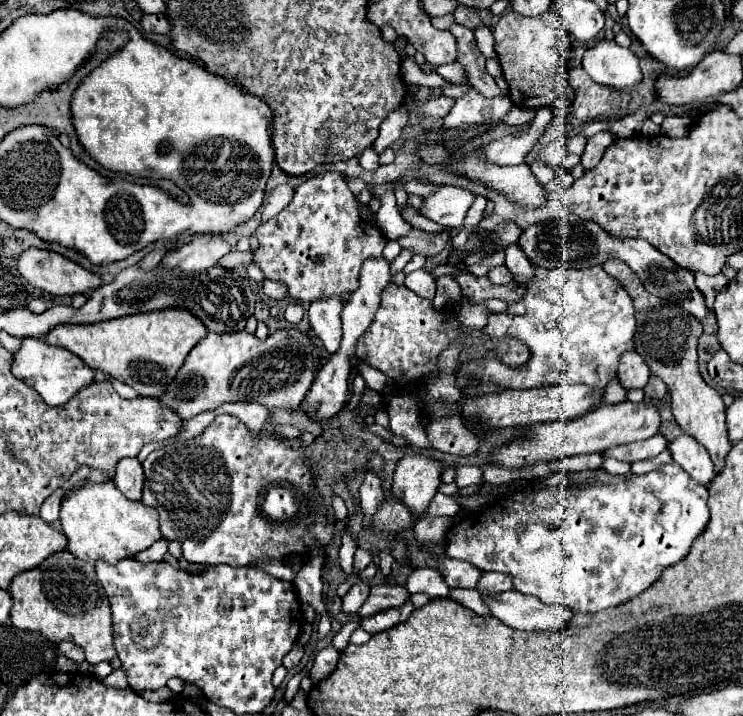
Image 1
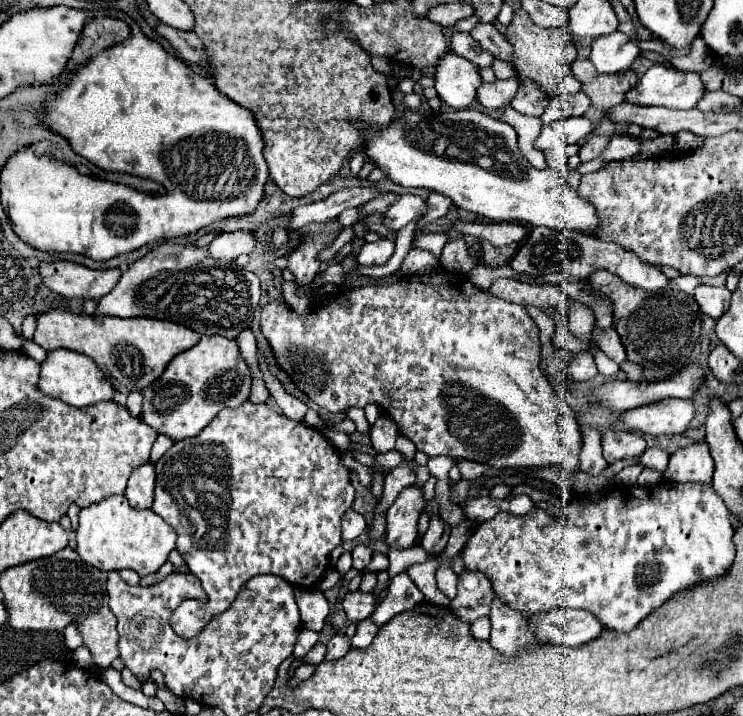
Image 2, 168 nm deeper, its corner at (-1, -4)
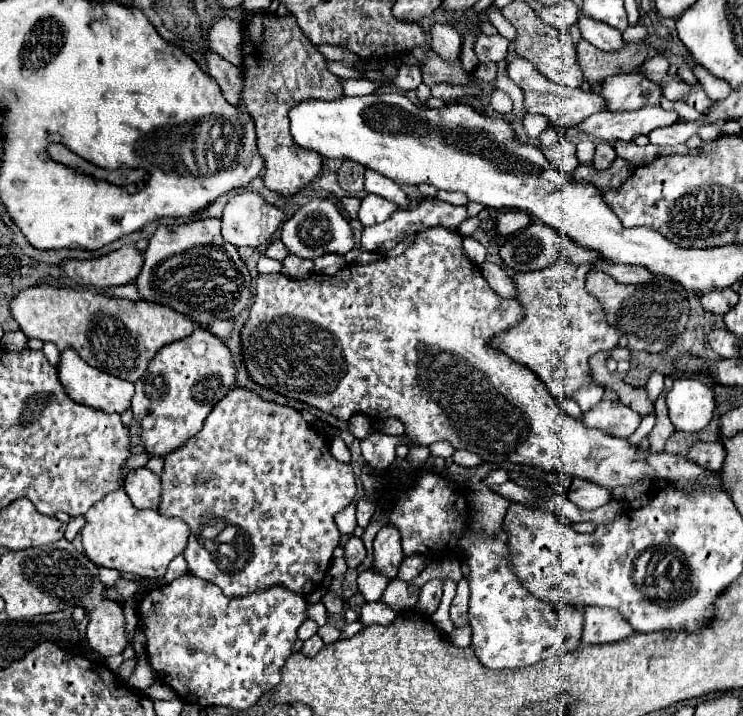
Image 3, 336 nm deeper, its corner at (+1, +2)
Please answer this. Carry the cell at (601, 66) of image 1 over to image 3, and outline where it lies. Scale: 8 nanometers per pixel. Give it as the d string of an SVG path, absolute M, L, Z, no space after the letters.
M581 14L577 24L579 24L579 30L581 30L581 36L585 40L589 40L591 44L595 44L599 50L617 52L625 44L619 30L615 30L609 24L603 24L603 22L587 16L587 14Z

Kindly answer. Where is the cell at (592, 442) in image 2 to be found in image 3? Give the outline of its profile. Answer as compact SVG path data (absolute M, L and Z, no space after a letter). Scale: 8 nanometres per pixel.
M559 260L557 264L543 268L543 270L513 274L513 284L517 290L515 300L521 304L525 314L523 314L523 320L519 320L515 326L507 328L505 332L501 332L499 336L495 336L491 340L493 348L499 348L511 360L529 368L557 400L573 398L581 406L583 412L587 408L593 408L603 398L603 386L597 384L591 376L589 358L599 350L615 348L621 338L621 334L613 326L607 324L601 302L587 292L587 288L585 288L585 274L587 272L589 272L587 264L577 266L577 264Z

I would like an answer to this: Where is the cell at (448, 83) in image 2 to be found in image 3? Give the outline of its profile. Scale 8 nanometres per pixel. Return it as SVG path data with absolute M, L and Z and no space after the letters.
M431 24L431 46L439 52L447 62L457 62L461 54L461 34L451 24Z

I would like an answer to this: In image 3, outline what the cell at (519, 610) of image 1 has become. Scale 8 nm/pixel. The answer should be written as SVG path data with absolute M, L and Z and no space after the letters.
M589 606L585 612L585 626L583 626L583 642L585 644L607 644L619 642L635 634L635 628L613 608L599 608Z

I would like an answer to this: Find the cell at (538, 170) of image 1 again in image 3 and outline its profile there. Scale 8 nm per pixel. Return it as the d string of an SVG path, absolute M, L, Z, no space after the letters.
M481 34L475 40L475 54L479 62L497 62L507 56L507 46L509 46L509 40L499 34L497 36Z

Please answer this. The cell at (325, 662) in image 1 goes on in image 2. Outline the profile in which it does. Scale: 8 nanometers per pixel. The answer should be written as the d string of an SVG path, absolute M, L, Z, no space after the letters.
M335 634L329 642L327 642L327 654L325 660L339 660L347 654L349 650L349 638L345 634Z

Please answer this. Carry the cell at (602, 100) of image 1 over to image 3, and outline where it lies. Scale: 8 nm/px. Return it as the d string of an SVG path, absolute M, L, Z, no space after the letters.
M581 40L577 44L577 58L591 84L599 84L611 74L631 72L647 58L647 46L643 42L627 42L619 52L603 52L591 42Z

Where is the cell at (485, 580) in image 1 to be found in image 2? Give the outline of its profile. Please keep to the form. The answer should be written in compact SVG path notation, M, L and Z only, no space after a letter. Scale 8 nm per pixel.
M463 570L459 574L457 598L451 600L449 608L457 610L457 614L461 614L465 622L473 622L481 616L489 616L493 598L495 598L495 592L485 574Z

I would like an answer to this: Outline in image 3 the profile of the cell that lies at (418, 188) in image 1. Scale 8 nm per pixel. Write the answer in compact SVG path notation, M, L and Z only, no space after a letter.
M249 190L249 192L233 194L227 200L225 210L223 210L223 230L221 230L221 234L235 248L241 248L241 246L257 248L257 246L265 246L273 240L273 234L275 234L275 230L281 222L283 222L283 210L275 208L263 196Z

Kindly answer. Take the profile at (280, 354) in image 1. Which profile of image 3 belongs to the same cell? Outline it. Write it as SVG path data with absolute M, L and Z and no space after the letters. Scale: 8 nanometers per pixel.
M197 328L191 336L163 346L147 372L135 382L133 418L141 430L141 442L149 456L165 458L201 432L211 408L233 388L235 368L229 348L211 332Z

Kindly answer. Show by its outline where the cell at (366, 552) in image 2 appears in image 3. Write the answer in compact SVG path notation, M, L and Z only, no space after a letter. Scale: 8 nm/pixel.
M351 536L347 540L347 544L343 546L343 550L345 550L345 562L347 562L349 568L357 568L363 562L365 554L367 554L361 538L357 538L357 536Z

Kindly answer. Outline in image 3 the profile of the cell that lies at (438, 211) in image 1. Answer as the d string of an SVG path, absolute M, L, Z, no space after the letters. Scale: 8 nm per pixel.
M367 194L363 196L361 200L361 208L359 208L359 222L367 228L367 226L373 226L373 224L379 224L383 220L387 220L387 216L395 210L397 206L391 202L391 200L385 200L377 194Z

